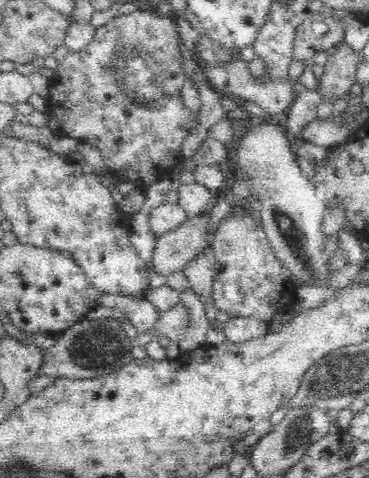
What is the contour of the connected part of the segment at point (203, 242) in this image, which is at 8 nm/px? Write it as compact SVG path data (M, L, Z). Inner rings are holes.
M210 209L188 217L178 228L156 238L152 264L156 272L168 276L182 271L187 262L206 252L213 243Z

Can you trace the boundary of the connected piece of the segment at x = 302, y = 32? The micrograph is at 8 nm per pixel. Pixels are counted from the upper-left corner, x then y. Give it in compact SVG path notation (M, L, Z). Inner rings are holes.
M321 10L309 12L297 26L294 44L294 59L304 61L317 52L338 47L343 39L343 24L334 16Z

